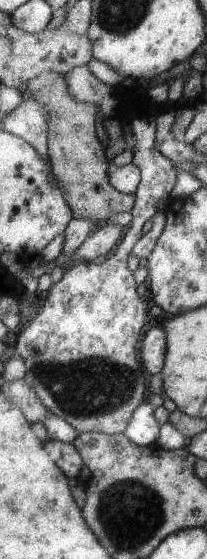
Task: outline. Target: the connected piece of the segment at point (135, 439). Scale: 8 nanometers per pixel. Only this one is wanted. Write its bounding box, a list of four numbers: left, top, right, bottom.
[126,401,161,446]

